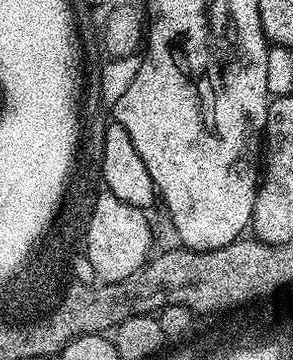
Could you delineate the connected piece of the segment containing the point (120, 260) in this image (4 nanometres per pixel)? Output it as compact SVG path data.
M110 192L99 200L99 208L95 208L95 217L91 220L91 231L85 234L87 250L85 257L92 263L92 272L104 284L116 284L129 278L137 270L141 270L152 255L151 224L147 221L148 213L137 206L129 206L129 202L121 202Z

